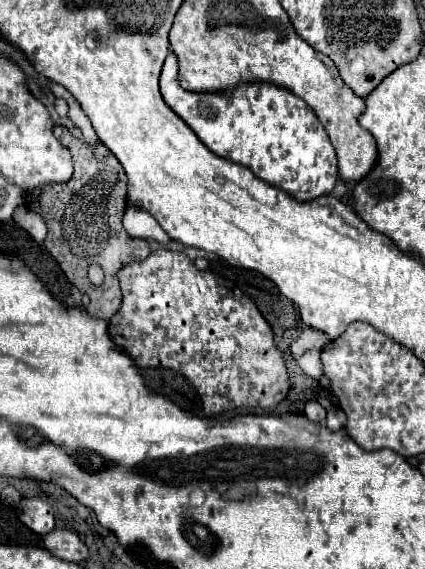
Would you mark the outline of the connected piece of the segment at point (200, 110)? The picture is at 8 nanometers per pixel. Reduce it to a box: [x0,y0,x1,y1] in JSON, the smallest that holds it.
[160,51,338,201]

